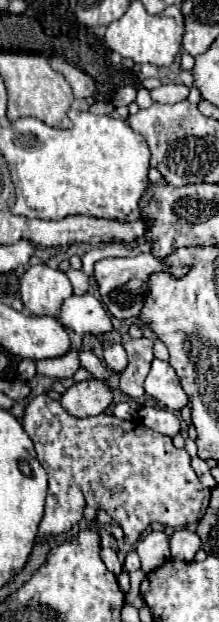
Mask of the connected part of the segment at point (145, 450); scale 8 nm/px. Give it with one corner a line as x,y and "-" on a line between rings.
36,395
24,407
22,427
30,435
36,447
36,455
40,465
48,471
48,497
46,497
46,511
40,523
40,531
36,543
42,543
50,537
68,533
76,523
84,519
84,507
90,505
94,509
104,509
114,521
120,523
124,531
124,541
128,545
138,543
142,533
152,523
162,523
166,527
188,527
198,523
202,511
202,483
196,477
194,469
190,467
190,455
186,449
174,447
172,439
148,429
140,421
124,421
116,415
100,413
96,417
76,419
68,415
56,399
48,395

